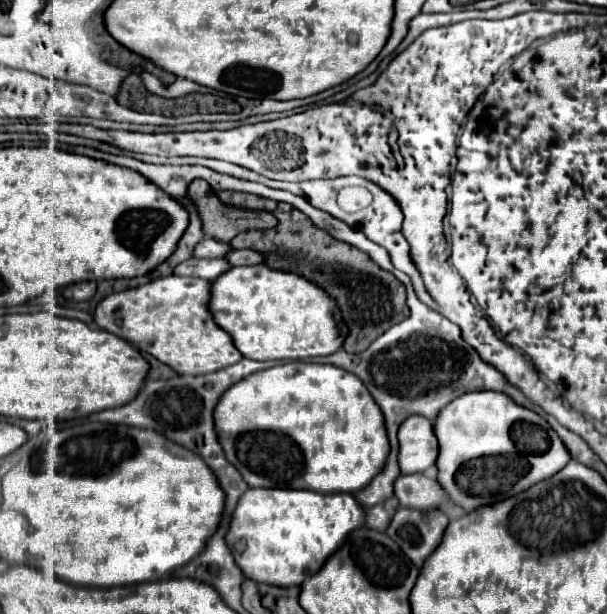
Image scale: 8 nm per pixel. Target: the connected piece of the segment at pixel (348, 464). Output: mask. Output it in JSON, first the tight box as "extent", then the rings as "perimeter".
{"extent":[215,363,389,493],"perimeter":[[[283,363],[229,387],[215,407],[219,443],[249,487],[355,493],[387,463],[389,437],[381,409],[361,379],[323,363]]]}

